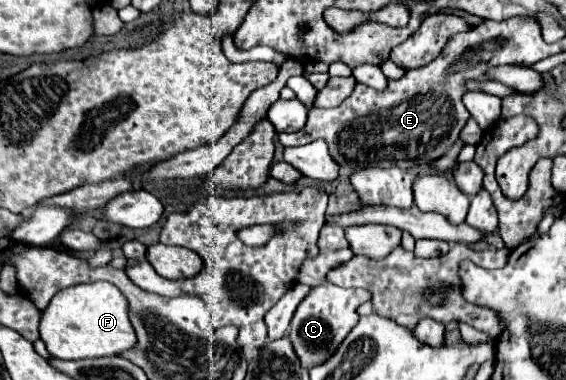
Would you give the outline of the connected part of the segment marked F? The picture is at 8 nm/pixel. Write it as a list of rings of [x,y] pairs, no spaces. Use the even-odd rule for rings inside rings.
[[[106,281],[80,283],[58,291],[40,319],[40,339],[58,359],[88,359],[120,355],[136,343],[124,295]]]

